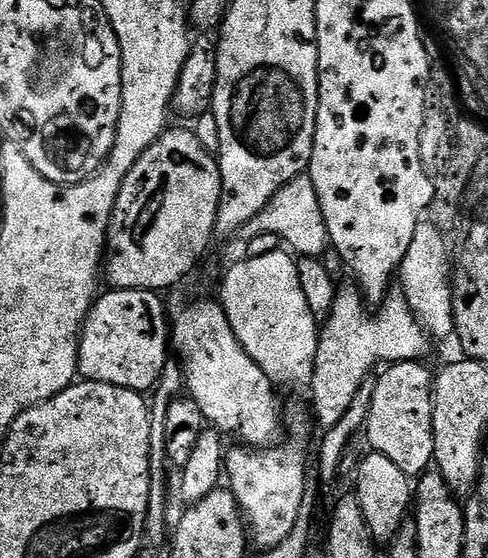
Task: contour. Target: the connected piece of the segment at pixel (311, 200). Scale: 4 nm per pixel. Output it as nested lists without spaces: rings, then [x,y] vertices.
[[[307,174],[291,179],[286,186],[278,189],[278,193],[274,193],[274,197],[266,205],[266,209],[262,209],[262,213],[255,215],[244,226],[242,235],[245,240],[250,240],[259,233],[276,234],[285,248],[291,249],[300,257],[320,257],[324,255],[324,250],[326,252],[329,250],[328,230],[322,217],[318,193]]]

